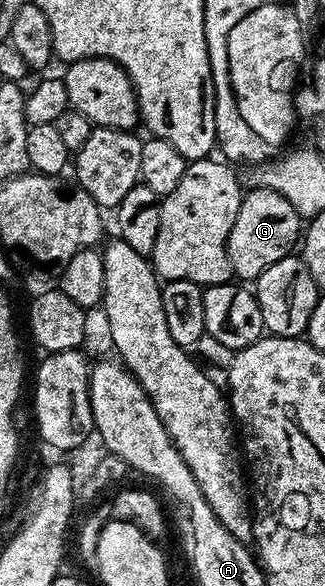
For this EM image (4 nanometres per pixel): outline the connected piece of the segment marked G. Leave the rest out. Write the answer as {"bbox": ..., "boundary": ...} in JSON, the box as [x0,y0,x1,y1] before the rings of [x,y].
{"bbox":[227,187,303,283],"boundary":[[[253,187],[250,193],[248,190],[242,196],[235,227],[231,227],[231,235],[227,239],[227,255],[232,276],[245,283],[256,282],[257,277],[263,275],[263,271],[267,271],[267,267],[271,267],[271,263],[279,263],[279,259],[290,256],[296,250],[293,249],[296,245],[298,248],[302,237],[303,219],[297,214],[295,207],[291,207],[291,203],[287,203],[287,199],[283,199],[283,195],[279,195],[279,191]]]}

